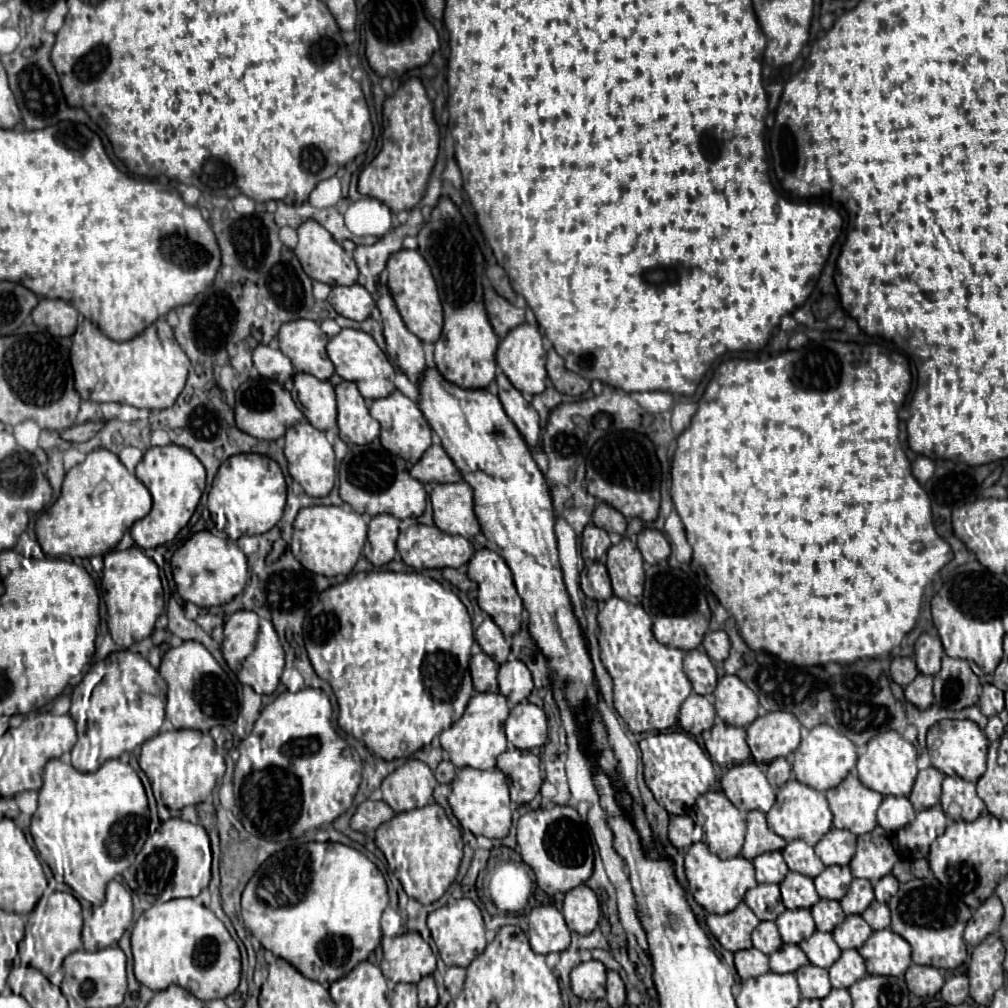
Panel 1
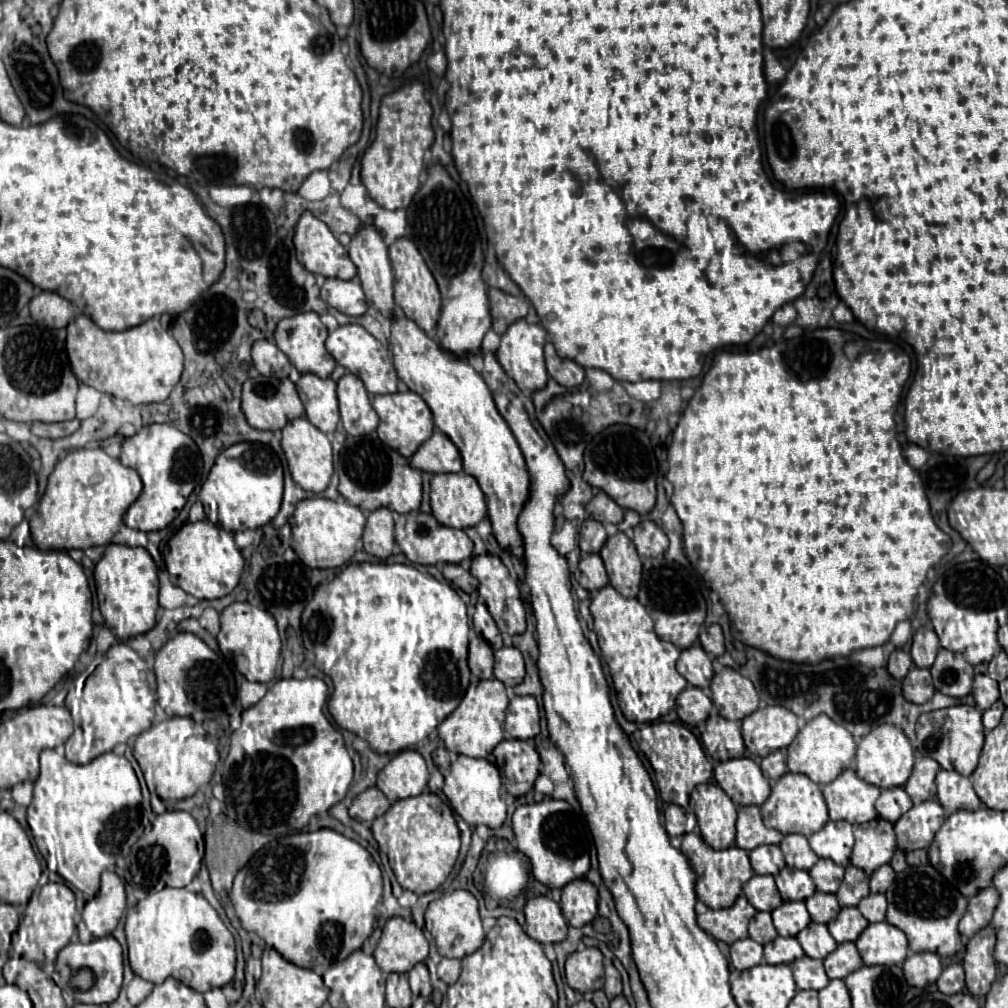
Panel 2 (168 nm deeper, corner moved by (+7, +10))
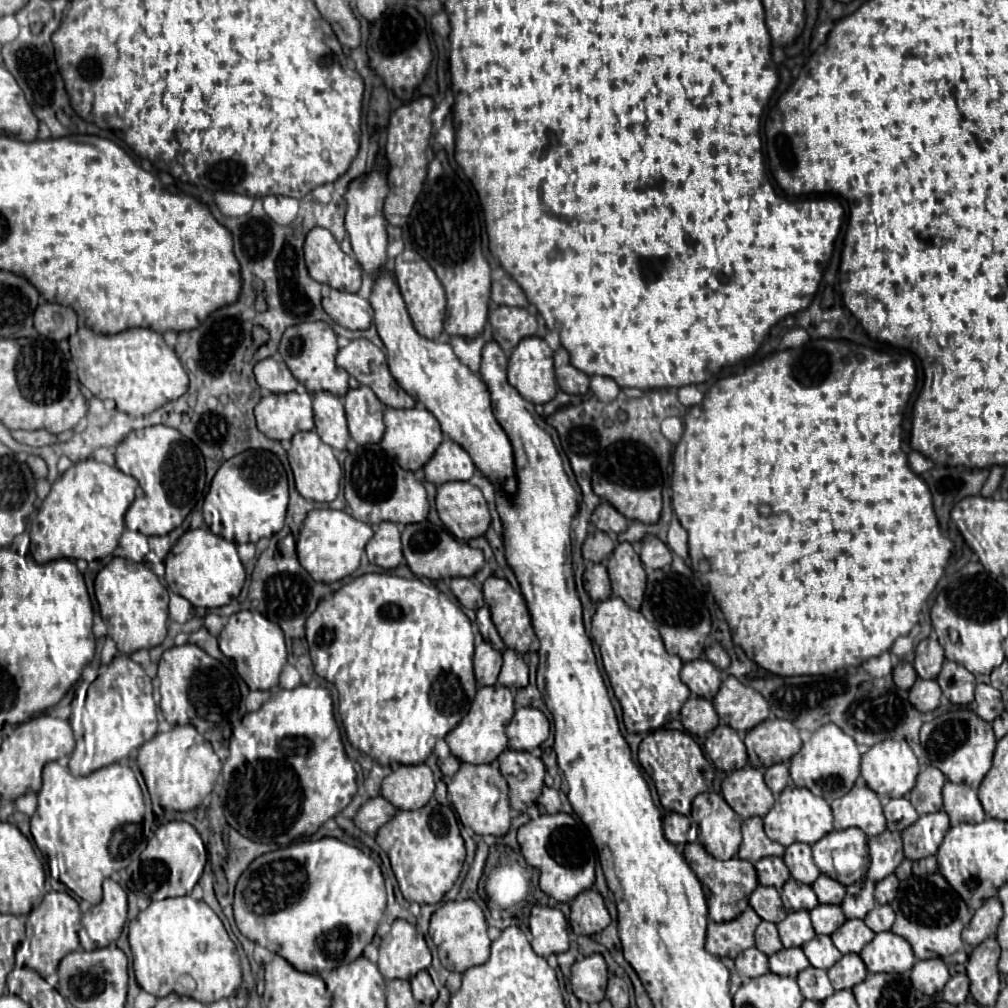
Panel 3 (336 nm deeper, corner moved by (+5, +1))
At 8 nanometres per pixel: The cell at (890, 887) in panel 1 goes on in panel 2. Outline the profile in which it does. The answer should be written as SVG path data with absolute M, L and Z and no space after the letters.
M889 864L881 866L879 870L875 870L875 872L871 874L871 892L873 892L873 894L875 894L875 892L885 892L885 890L891 886L893 880L895 880L893 868L891 868Z

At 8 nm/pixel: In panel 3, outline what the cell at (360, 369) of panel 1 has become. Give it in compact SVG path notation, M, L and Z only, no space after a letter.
M353 339L347 347L339 349L337 365L343 367L361 385L371 387L383 405L395 409L415 407L415 399L409 397L391 377L385 353L371 341Z

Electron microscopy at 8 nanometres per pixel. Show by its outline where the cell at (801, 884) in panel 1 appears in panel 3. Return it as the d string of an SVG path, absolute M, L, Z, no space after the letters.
M789 879L785 883L785 887L781 889L781 899L787 911L811 911L819 905L817 895L813 893L811 885L797 883L795 879Z

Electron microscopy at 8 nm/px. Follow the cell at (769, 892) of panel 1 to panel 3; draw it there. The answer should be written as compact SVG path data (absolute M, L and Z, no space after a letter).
M759 885L751 897L749 897L749 905L757 911L757 915L763 919L763 921L771 921L771 923L779 923L785 919L787 911L783 909L781 905L781 897L779 897L779 891L775 887L765 887L765 885Z

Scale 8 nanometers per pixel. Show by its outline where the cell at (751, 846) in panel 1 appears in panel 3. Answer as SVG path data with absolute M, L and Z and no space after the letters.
M749 817L743 821L743 843L737 853L739 859L755 863L763 857L783 857L783 853L785 847L765 835L761 817Z

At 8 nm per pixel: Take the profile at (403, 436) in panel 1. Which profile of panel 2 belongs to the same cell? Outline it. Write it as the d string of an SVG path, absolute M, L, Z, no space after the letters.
M395 392L395 394L379 394L373 398L373 410L379 416L379 426L377 426L377 436L383 444L391 446L397 450L401 456L411 458L415 450L431 436L433 432L433 416L429 406L419 398L415 392Z

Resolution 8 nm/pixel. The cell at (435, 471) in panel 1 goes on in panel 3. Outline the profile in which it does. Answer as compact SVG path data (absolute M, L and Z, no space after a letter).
M445 439L429 463L423 467L425 479L441 485L447 481L469 481L475 473L475 465L469 453L451 439Z

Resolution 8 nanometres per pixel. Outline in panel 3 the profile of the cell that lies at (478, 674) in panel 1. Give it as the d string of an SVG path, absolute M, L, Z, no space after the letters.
M483 641L481 645L475 647L473 665L475 665L475 677L477 677L479 685L495 685L497 675L499 675L501 665L503 665L501 651L493 649L489 643Z

